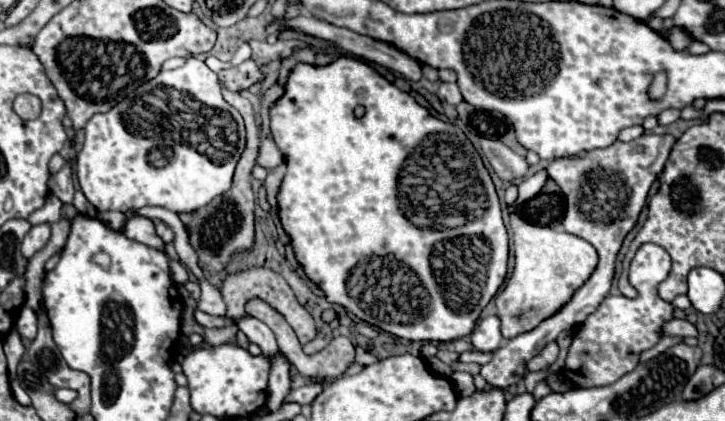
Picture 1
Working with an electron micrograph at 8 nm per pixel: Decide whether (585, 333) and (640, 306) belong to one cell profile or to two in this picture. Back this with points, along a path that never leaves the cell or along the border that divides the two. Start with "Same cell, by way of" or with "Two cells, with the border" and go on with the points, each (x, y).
Same cell, by way of (588, 327), (614, 324), (630, 306)

